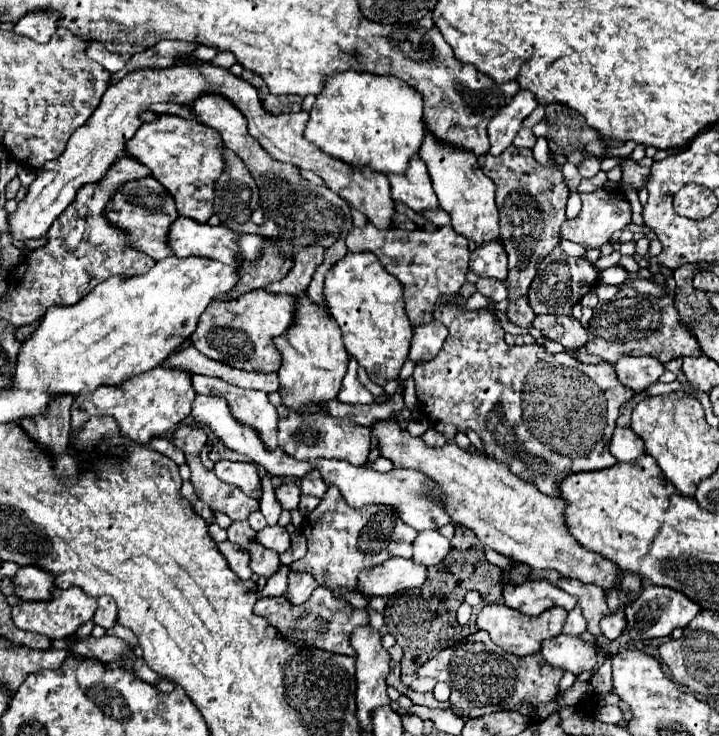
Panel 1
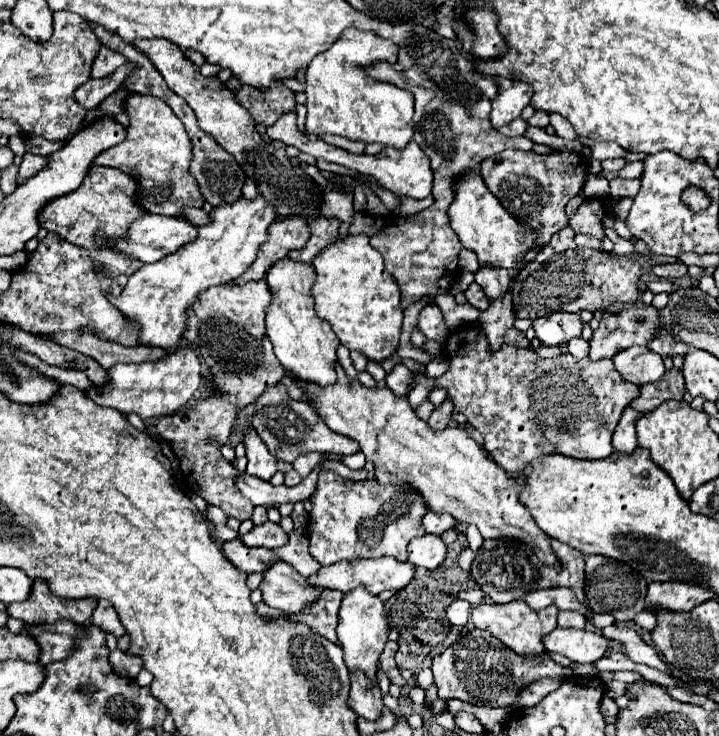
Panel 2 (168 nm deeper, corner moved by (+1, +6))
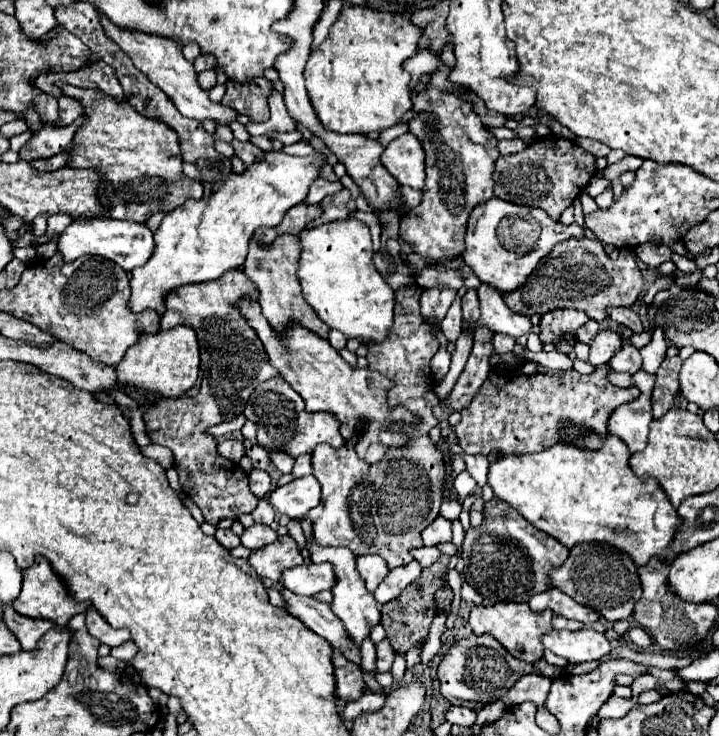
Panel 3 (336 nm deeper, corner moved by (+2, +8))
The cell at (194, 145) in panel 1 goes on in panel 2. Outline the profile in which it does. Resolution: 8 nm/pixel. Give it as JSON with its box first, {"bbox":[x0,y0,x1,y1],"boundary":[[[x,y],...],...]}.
{"bbox":[95,94,205,214],"boundary":[[[131,94],[127,98],[127,112],[131,124],[127,128],[127,138],[101,152],[95,164],[121,168],[123,172],[131,172],[141,182],[139,204],[151,214],[181,214],[185,208],[203,208],[205,200],[195,184],[195,176],[191,176],[191,140],[181,124],[181,120],[171,112],[171,108],[155,98]]]}

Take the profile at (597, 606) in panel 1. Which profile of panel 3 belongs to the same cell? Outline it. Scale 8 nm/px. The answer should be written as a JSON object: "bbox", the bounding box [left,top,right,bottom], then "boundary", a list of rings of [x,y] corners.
{"bbox":[462,498,568,604],"boundary":[[[498,498],[484,504],[484,516],[492,518],[484,518],[478,528],[468,528],[462,546],[466,582],[482,594],[484,604],[528,602],[534,594],[548,590],[548,570],[562,566],[562,562],[568,558],[568,548],[556,538],[550,538],[550,534],[542,534],[542,530],[530,526],[528,522],[526,528],[524,524],[516,526],[520,528],[520,532],[516,532],[518,536],[510,534],[510,518],[522,516]]]}

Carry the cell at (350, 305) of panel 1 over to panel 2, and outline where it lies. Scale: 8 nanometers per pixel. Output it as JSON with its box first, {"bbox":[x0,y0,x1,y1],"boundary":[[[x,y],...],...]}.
{"bbox":[313,234,403,362],"boundary":[[[365,234],[347,236],[323,250],[315,260],[317,282],[313,286],[317,314],[333,326],[333,332],[349,350],[365,354],[373,362],[383,362],[399,348],[403,310],[399,306],[399,286],[385,270],[381,254],[371,248]]]}

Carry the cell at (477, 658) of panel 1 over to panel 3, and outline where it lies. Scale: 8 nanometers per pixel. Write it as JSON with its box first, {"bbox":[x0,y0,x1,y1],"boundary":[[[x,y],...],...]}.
{"bbox":[438,634,560,712],"boundary":[[[474,634],[462,638],[458,644],[454,644],[444,660],[438,666],[438,680],[440,680],[440,692],[452,706],[466,706],[474,712],[482,710],[486,704],[500,700],[508,688],[524,674],[538,672],[548,678],[556,678],[560,670],[544,660],[538,660],[534,664],[518,662],[510,656],[510,652],[504,650],[500,642],[496,642],[490,634],[484,634],[476,638]]]}

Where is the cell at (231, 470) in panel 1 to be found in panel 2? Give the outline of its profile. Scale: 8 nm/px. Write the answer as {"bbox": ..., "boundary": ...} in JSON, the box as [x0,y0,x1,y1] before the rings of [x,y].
{"bbox":[235,472,317,504],"boundary":[[[247,472],[239,474],[235,478],[235,486],[241,490],[241,494],[245,498],[249,498],[253,504],[283,504],[283,502],[299,502],[299,500],[307,500],[317,484],[317,472],[311,472],[307,476],[307,480],[303,480],[301,484],[287,488],[287,486],[271,486],[265,480],[253,478]]]}

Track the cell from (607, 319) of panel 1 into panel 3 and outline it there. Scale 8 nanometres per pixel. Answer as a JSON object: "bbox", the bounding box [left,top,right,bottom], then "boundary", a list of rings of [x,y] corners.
{"bbox":[588,330,622,366],"boundary":[[[612,330],[598,332],[596,338],[590,344],[590,358],[588,358],[588,362],[592,366],[608,364],[610,358],[622,348],[620,344],[622,344],[622,340],[620,340],[620,334],[618,332],[612,332]]]}

